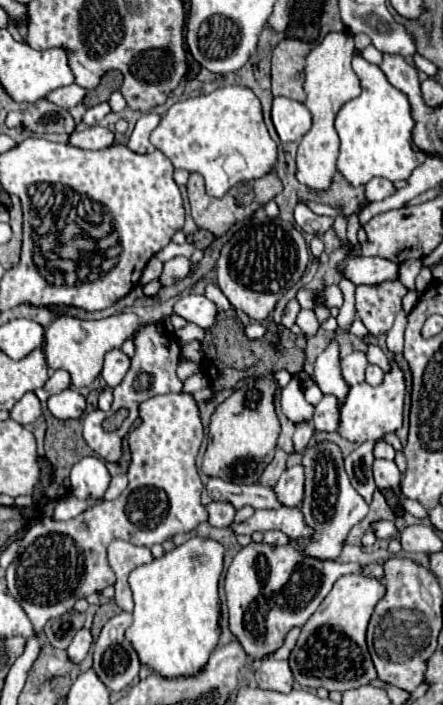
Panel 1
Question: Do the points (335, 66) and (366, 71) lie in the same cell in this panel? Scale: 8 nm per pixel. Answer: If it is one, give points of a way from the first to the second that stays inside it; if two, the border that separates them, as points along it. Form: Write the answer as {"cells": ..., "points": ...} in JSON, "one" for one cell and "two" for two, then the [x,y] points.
{"cells":"two","points":[[339,148],[340,141],[335,127],[336,116],[346,102],[357,98],[361,94],[359,78],[356,76],[351,65],[352,58],[356,52]]}

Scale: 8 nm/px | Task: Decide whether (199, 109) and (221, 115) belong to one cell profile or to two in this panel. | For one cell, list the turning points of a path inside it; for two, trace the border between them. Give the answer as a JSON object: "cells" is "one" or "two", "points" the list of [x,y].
{"cells":"one","points":[[210,116]]}

